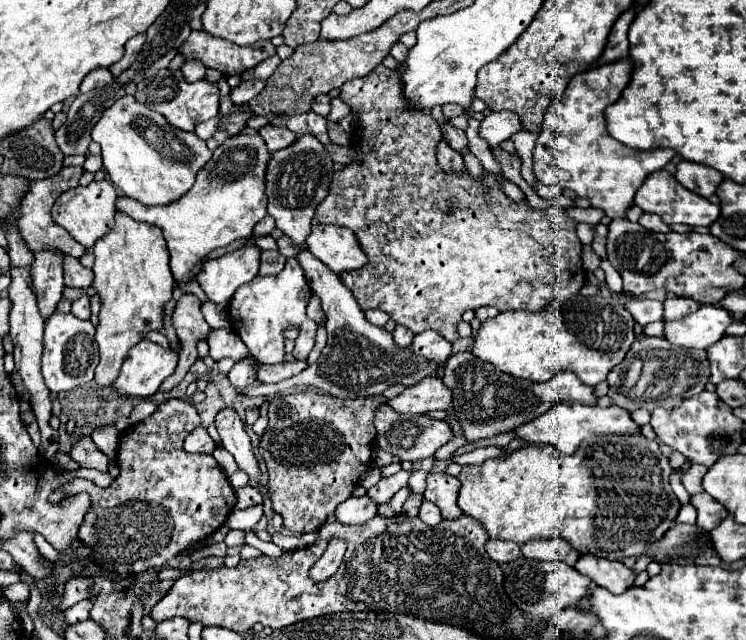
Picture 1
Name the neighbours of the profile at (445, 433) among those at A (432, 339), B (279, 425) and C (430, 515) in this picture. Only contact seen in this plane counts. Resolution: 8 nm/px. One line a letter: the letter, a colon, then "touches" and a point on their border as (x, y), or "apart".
A: apart
B: touches (373, 422)
C: apart

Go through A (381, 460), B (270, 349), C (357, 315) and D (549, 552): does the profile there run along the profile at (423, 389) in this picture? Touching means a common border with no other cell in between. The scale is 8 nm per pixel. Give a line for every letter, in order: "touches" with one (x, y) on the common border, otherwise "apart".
A: apart
B: apart
C: touches (422, 380)
D: apart

